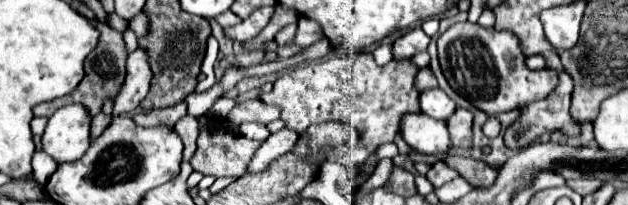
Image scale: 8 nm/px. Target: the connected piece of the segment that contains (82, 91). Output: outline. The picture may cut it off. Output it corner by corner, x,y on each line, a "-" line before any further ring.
96,22
96,28
100,30
100,38
98,38
98,46
94,48
94,52
90,52
90,56
86,56
86,64
84,64
84,78
78,84
78,88
74,88
74,92
56,98
52,102
44,102
34,106
34,116
52,116
58,108
66,106
66,104
82,104
86,106
86,110
96,116
98,112
102,112
102,100
106,96
116,96
122,82
124,82
124,72
126,72
126,48
124,48
124,40
122,40
122,32
112,30
110,26
106,26
104,22

